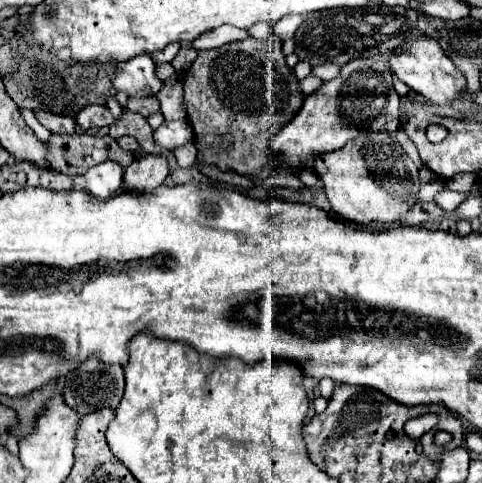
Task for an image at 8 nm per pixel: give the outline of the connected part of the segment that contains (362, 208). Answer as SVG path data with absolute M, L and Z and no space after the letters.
M352 141L346 143L342 149L320 153L312 165L316 175L324 183L324 191L334 213L350 223L356 225L370 225L374 221L392 223L404 217L416 203L416 199L400 199L396 191L382 191L380 189L382 179L372 179L372 171L368 171L364 163L364 155L360 155L360 147L356 147L356 143Z

